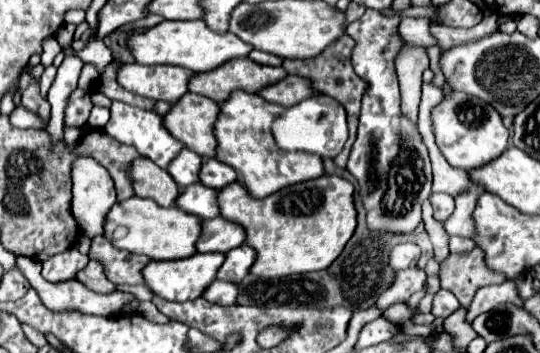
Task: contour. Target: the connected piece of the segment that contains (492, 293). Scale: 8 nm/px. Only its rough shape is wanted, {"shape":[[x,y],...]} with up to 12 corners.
{"shape":[[515,284],[485,286],[477,290],[467,308],[471,324],[505,300],[521,300]]}

